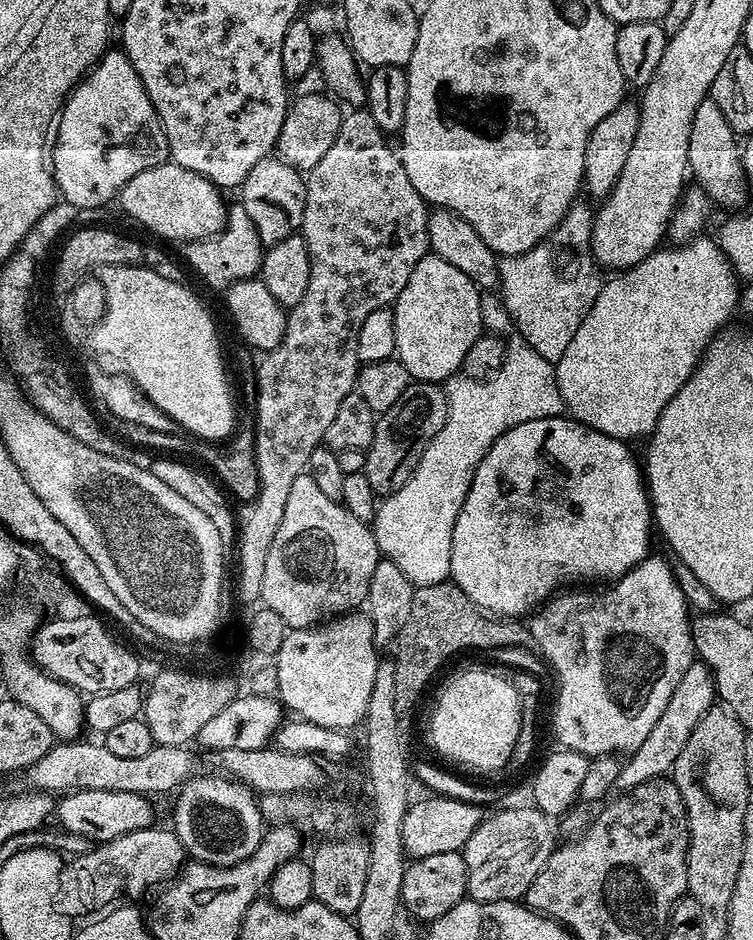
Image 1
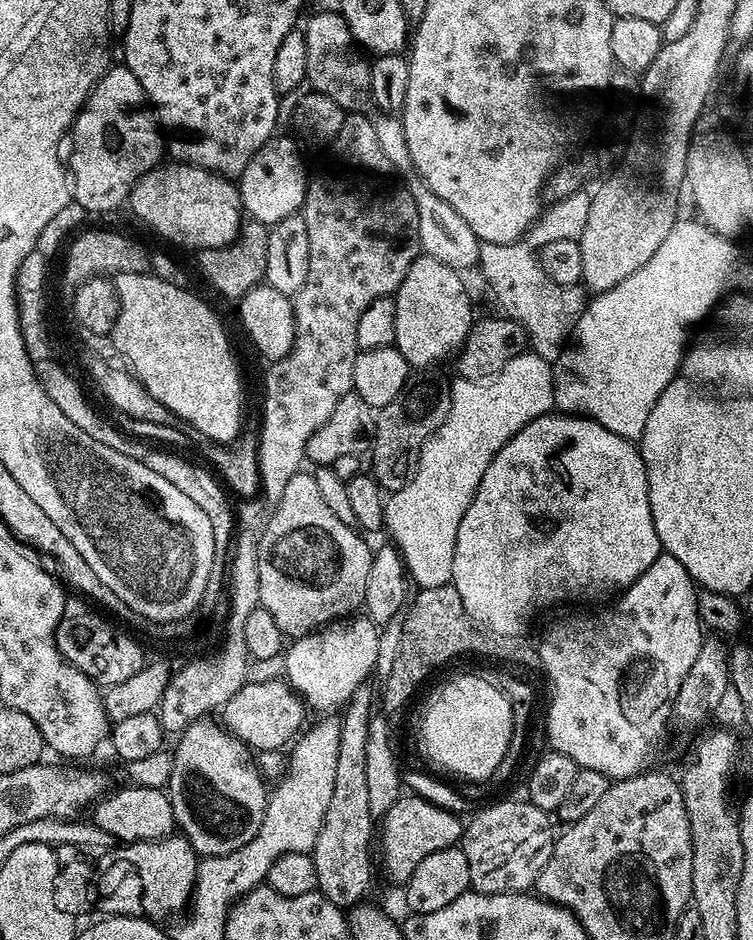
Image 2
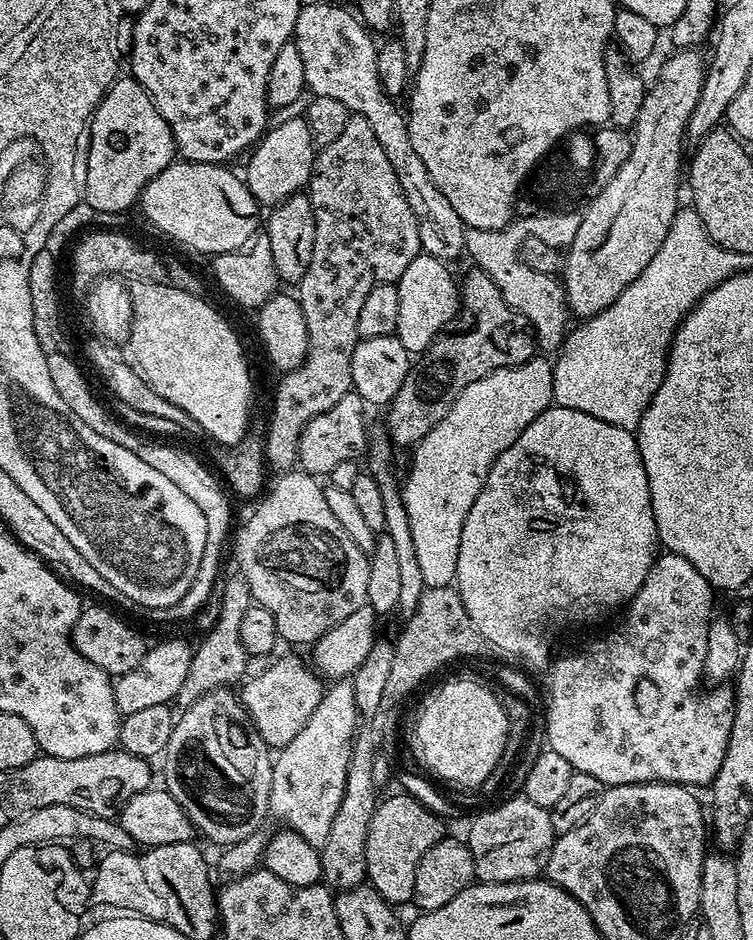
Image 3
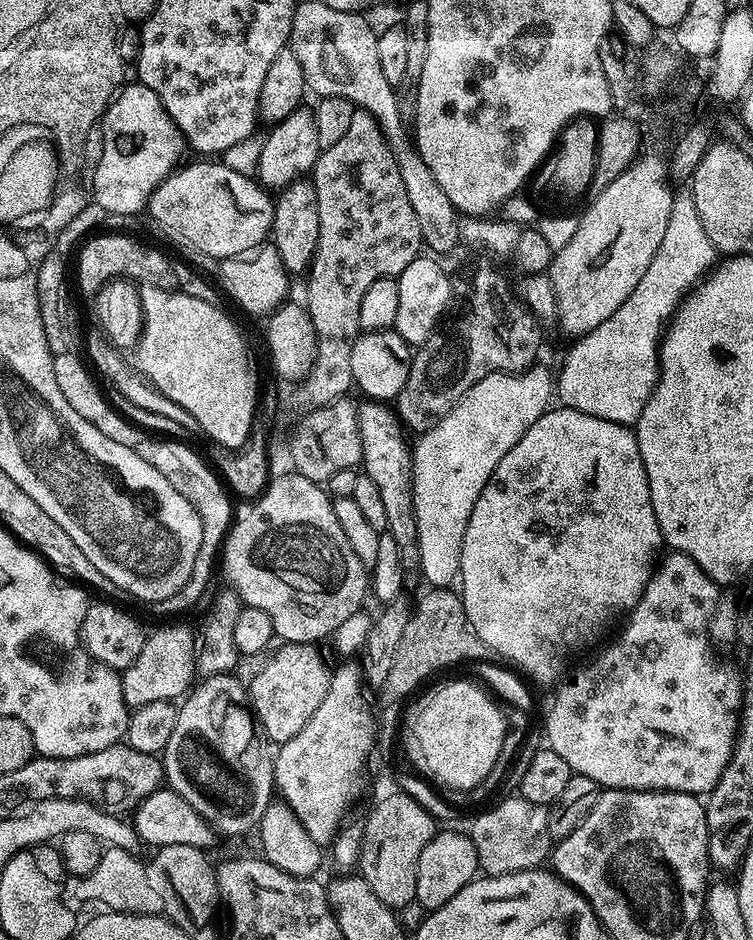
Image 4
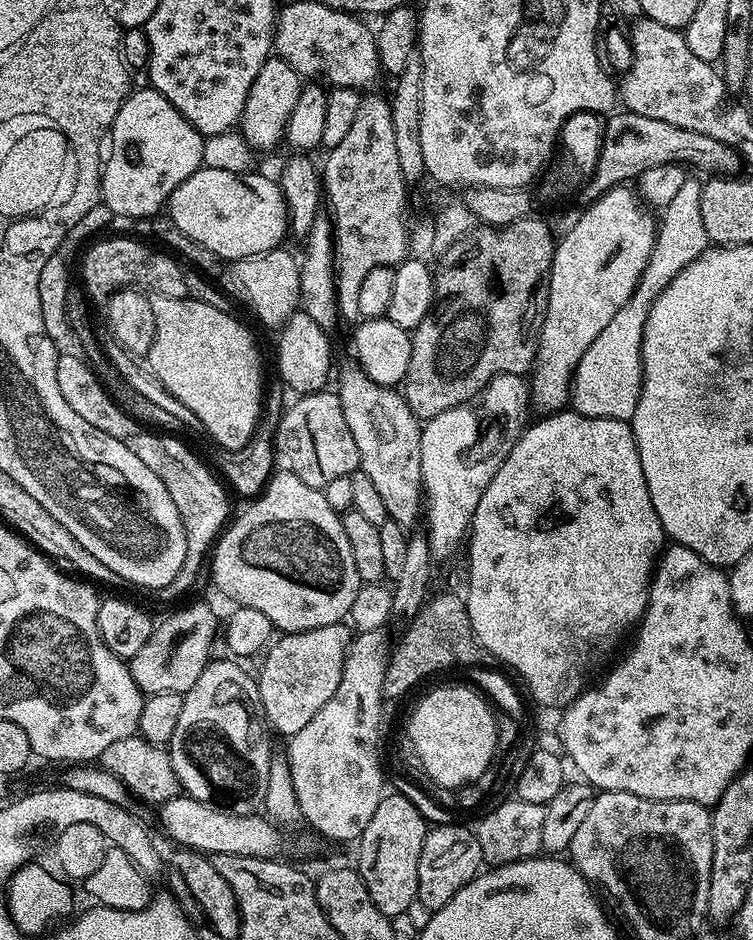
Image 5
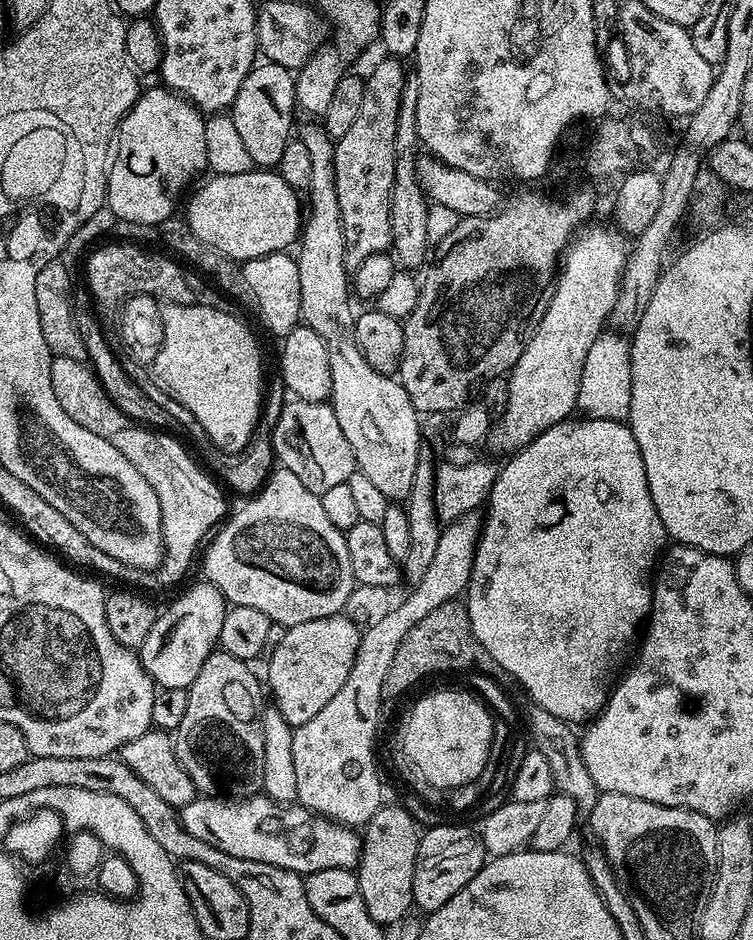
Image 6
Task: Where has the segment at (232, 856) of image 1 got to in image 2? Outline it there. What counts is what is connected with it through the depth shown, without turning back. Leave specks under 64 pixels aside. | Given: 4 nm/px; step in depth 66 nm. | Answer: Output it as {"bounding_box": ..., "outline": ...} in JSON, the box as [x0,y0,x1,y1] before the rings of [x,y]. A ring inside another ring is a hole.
{"bounding_box":[166,718,270,858],"outline":[[[212,718],[196,720],[179,733],[177,740],[180,741],[177,742],[176,749],[171,749],[170,752],[172,769],[166,785],[177,829],[200,858],[230,854],[246,846],[246,842],[250,842],[258,834],[258,826],[262,826],[270,795],[266,781],[256,767],[253,749],[232,735],[223,723],[216,721],[215,724]]]}

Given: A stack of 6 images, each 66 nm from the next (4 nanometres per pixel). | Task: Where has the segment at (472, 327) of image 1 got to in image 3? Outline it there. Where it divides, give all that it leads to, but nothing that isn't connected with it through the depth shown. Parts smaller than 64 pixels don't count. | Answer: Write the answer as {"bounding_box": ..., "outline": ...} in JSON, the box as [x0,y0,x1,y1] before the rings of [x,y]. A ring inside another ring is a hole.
{"bounding_box":[395,254,461,354],"outline":[[[421,254],[402,270],[395,286],[398,290],[398,326],[396,336],[410,354],[422,354],[441,335],[440,332],[461,311],[461,289],[458,280],[448,273],[445,261]]]}

